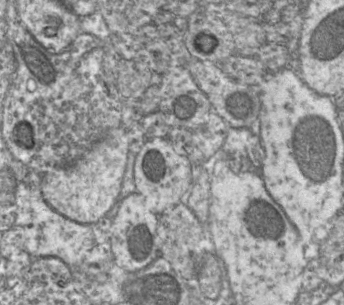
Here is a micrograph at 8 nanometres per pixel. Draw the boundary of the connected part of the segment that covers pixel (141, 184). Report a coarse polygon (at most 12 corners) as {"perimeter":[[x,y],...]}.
{"perimeter":[[168,137],[146,140],[136,191],[162,214],[191,188],[191,162]]}

